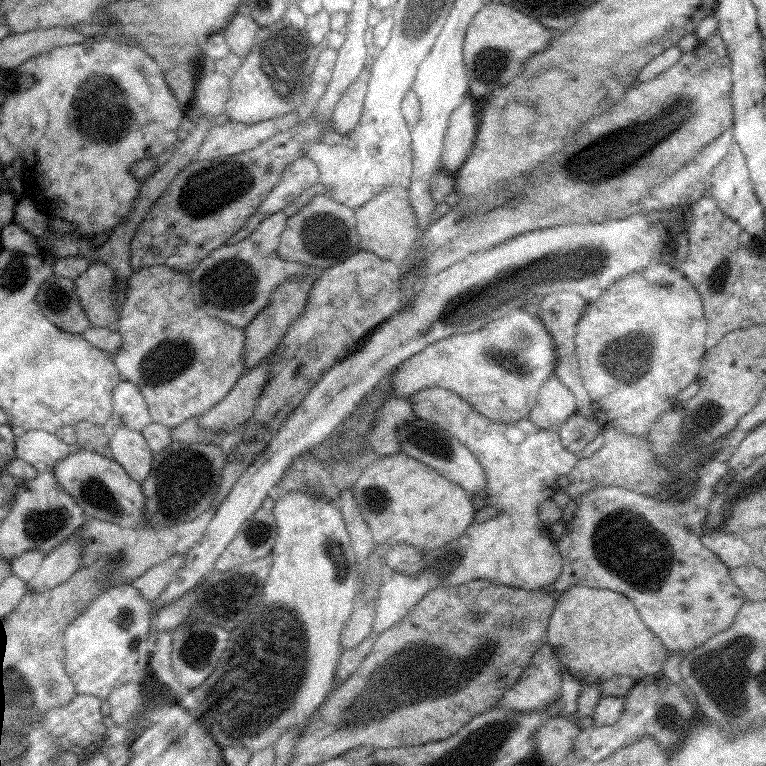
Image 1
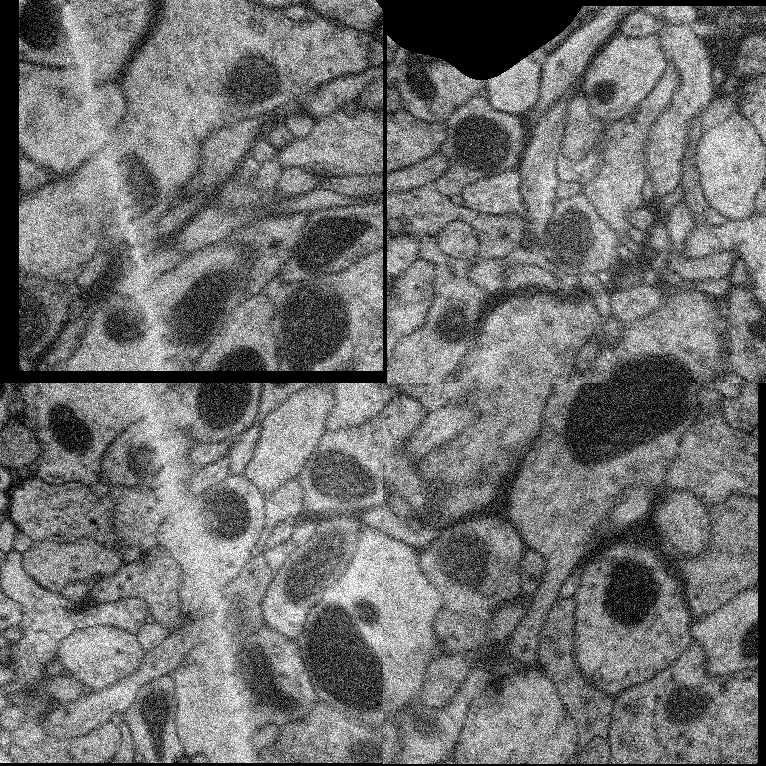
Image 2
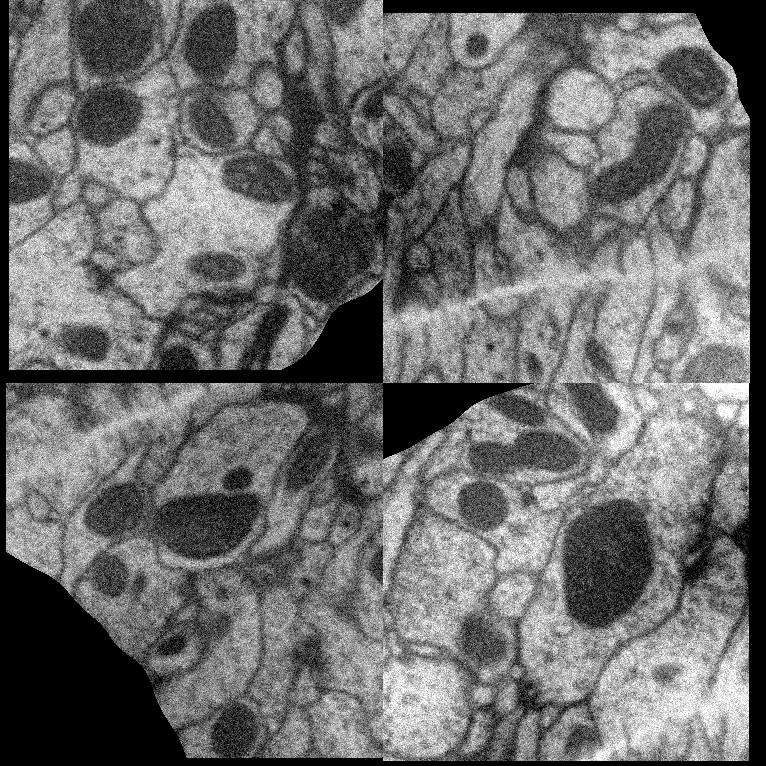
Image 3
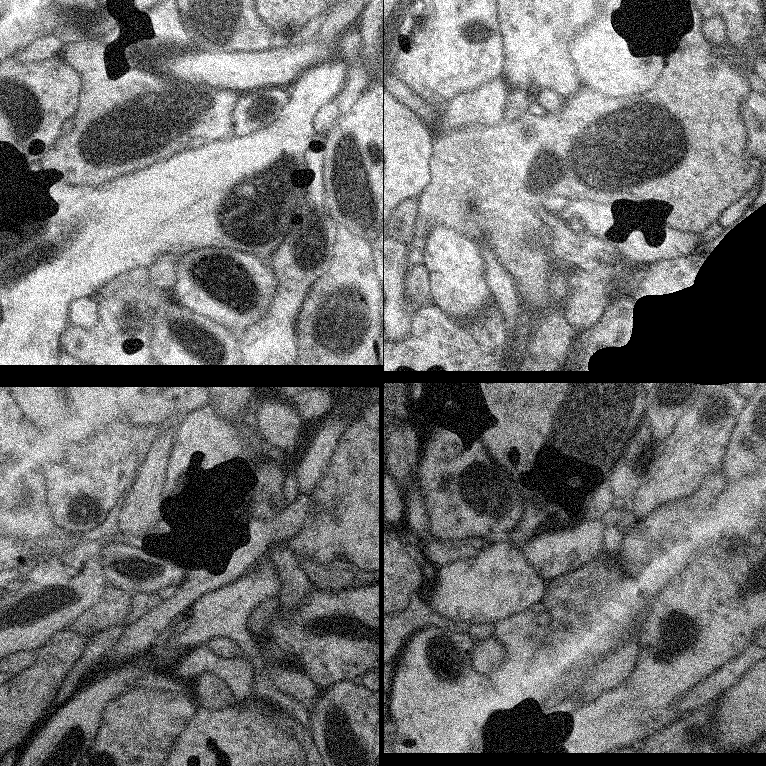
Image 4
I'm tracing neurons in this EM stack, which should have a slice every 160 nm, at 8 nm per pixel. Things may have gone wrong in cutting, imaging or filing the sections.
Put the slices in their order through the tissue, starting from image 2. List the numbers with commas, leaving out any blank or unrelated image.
2, 3, 4, 1

